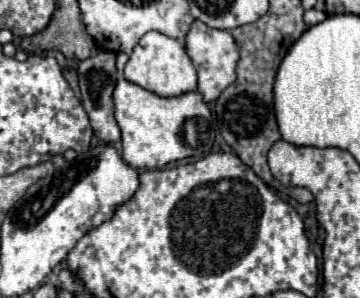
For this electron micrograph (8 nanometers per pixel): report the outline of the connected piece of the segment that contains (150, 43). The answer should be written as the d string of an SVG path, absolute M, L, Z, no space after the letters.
M148 32L140 38L134 52L130 54L130 60L126 62L124 76L128 82L134 82L162 98L172 98L196 90L196 70L184 50L184 44L158 32Z

